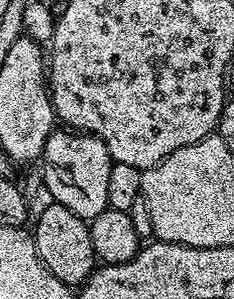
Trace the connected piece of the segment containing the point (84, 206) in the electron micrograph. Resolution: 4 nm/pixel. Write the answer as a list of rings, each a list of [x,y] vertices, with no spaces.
[[[71,129],[53,130],[44,146],[43,163],[44,183],[52,194],[51,198],[70,209],[70,213],[91,221],[109,210],[106,192],[113,161],[108,146],[98,136]]]

